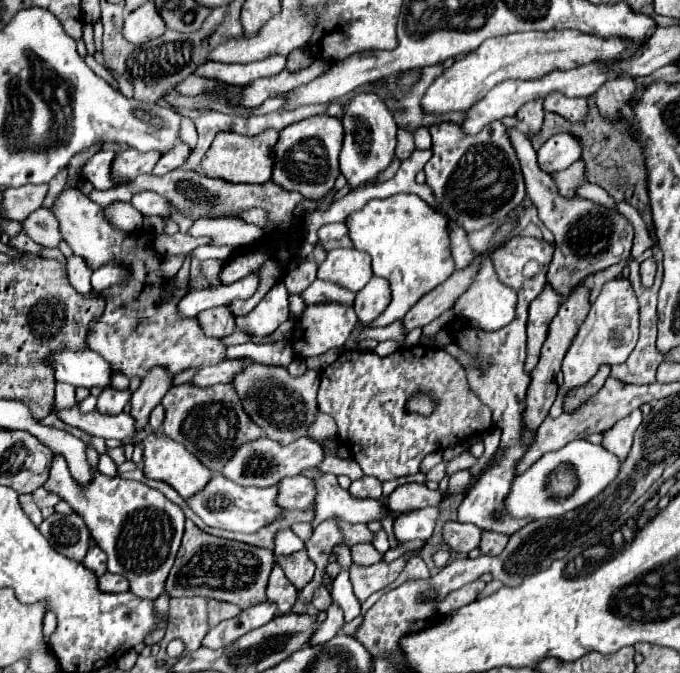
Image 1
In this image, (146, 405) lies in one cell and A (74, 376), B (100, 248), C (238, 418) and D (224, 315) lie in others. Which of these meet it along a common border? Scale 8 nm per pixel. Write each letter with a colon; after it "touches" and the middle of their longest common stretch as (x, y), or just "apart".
A: apart
B: touches (156, 367)
C: touches (164, 395)
D: apart

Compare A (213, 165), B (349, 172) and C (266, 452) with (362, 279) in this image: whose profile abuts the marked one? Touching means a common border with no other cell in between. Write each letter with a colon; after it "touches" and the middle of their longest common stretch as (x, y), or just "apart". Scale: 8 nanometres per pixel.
A: apart
B: apart
C: apart

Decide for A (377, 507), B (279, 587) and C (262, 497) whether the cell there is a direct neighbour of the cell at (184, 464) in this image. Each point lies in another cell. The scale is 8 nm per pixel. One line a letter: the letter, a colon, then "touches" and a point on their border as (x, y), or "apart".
A: apart
B: apart
C: touches (201, 488)

